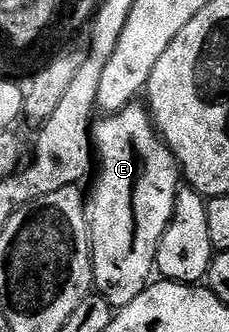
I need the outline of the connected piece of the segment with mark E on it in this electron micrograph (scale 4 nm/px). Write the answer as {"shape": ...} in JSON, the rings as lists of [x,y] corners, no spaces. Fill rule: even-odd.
{"shape":[[[143,105],[126,107],[115,115],[103,115],[93,127],[93,151],[97,156],[97,174],[94,176],[94,179],[96,179],[95,184],[91,187],[91,195],[89,191],[85,199],[87,229],[89,232],[89,242],[91,244],[91,268],[95,274],[93,287],[102,299],[111,303],[112,308],[118,309],[132,303],[149,285],[149,280],[152,278],[150,275],[153,275],[155,271],[155,250],[159,247],[159,241],[165,233],[165,229],[171,223],[171,218],[175,212],[175,199],[179,196],[181,190],[181,172],[179,170],[179,163],[175,160],[175,154],[167,148],[166,143],[163,141],[163,136],[155,130],[155,125],[151,122],[148,108]]]}

